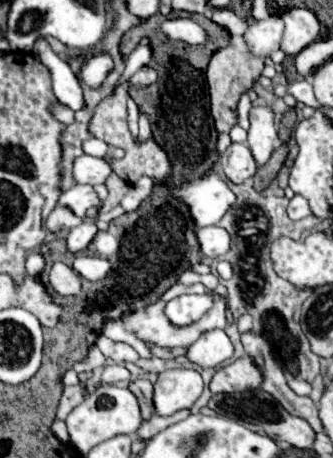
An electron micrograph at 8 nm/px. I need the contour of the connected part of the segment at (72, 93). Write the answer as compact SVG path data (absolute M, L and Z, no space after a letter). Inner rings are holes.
M39 37L35 41L35 45L33 45L33 57L37 61L41 61L49 69L55 97L61 103L65 103L67 107L71 107L73 111L81 109L83 107L81 83L79 83L77 75L71 71L71 67L51 49L51 45L47 43L47 39Z

